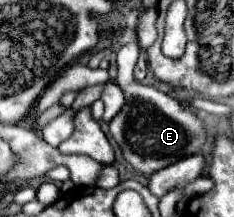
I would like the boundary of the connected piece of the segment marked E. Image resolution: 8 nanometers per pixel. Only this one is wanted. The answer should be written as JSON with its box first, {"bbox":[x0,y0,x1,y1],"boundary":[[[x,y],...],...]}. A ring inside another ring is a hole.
{"bbox":[110,43,206,175],"boundary":[[[128,43],[118,51],[118,73],[112,83],[116,83],[122,89],[126,103],[120,109],[120,113],[110,121],[110,133],[114,133],[114,139],[118,141],[126,161],[140,173],[150,175],[166,165],[172,165],[182,157],[198,153],[206,141],[206,131],[202,127],[202,121],[196,115],[192,115],[192,111],[184,107],[180,101],[150,85],[142,85],[140,81],[136,81],[132,75],[136,61],[136,43]]]}

